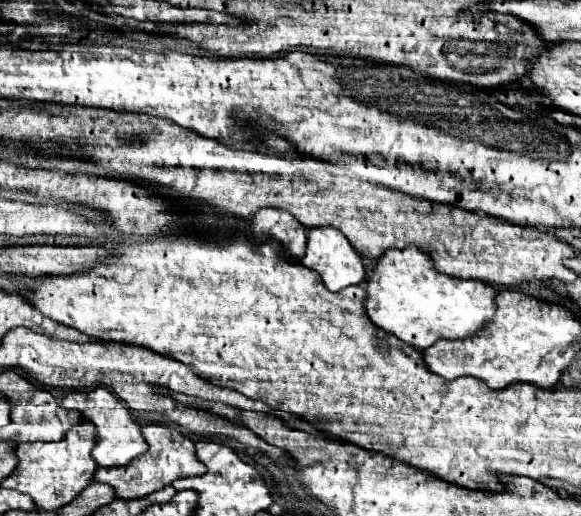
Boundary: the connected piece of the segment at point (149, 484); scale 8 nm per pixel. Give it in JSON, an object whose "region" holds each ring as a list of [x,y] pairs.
{"region":[[[144,425],[140,431],[148,443],[146,455],[138,455],[138,459],[132,459],[132,463],[128,463],[126,467],[110,467],[110,469],[100,467],[98,475],[94,475],[94,481],[110,483],[118,499],[140,499],[148,493],[154,493],[170,485],[176,479],[204,475],[206,465],[196,459],[194,443],[186,435],[178,433],[176,429],[162,427],[162,425]]]}

